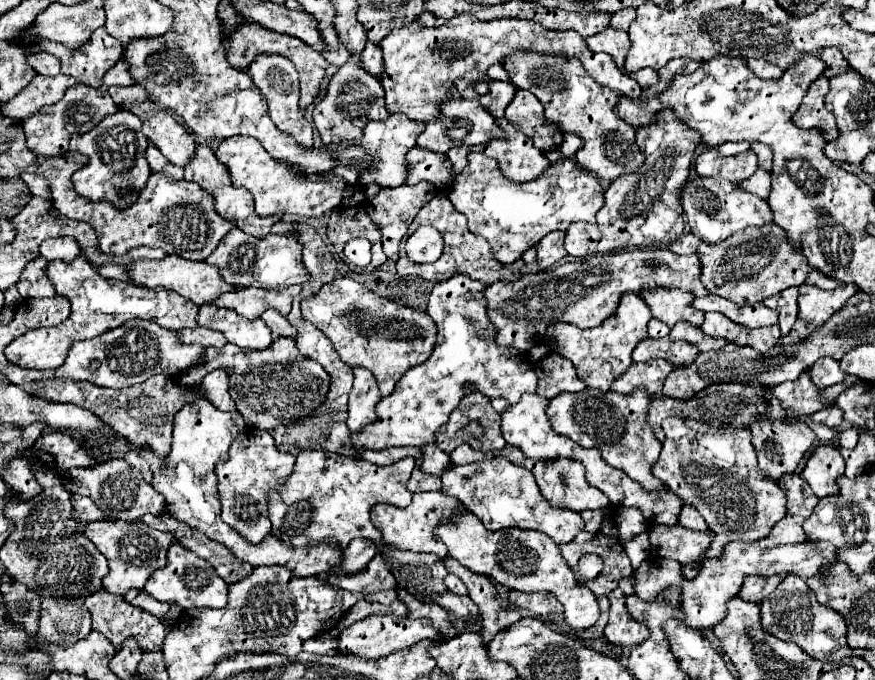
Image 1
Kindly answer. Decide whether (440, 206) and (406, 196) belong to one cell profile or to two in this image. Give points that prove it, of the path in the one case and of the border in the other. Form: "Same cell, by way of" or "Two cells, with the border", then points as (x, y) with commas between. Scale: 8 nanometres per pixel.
Two cells, with the border (396, 262), (399, 258), (400, 242), (407, 234), (409, 225), (411, 225), (417, 213), (419, 213), (421, 207), (432, 201), (439, 191)

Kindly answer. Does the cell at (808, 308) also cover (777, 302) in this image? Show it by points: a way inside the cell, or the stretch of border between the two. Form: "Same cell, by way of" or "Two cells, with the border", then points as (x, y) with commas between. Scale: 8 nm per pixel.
Two cells, with the border (782, 336), (789, 334), (789, 331), (791, 331), (793, 325), (795, 324), (795, 321), (797, 320), (798, 296), (800, 286)

